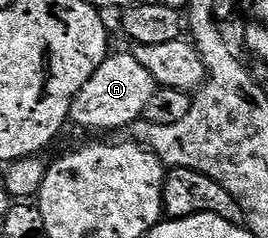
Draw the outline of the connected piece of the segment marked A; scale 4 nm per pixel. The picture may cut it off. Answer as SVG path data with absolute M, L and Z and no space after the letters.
M111 53L90 77L88 84L84 84L84 88L80 88L74 97L74 103L70 105L69 121L78 126L87 126L90 130L118 130L121 126L129 128L141 119L154 89L154 78L148 68L144 68L144 64L134 58L133 53Z

